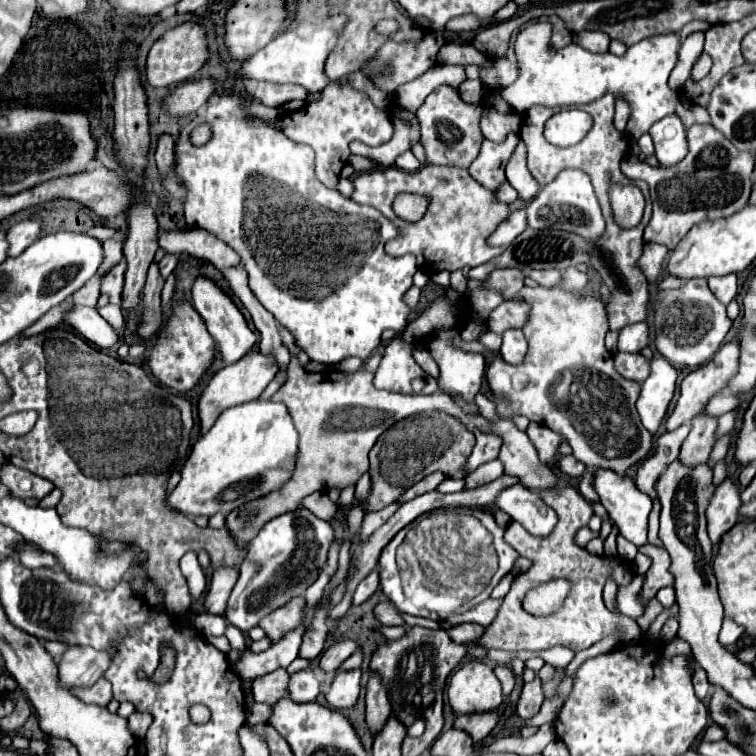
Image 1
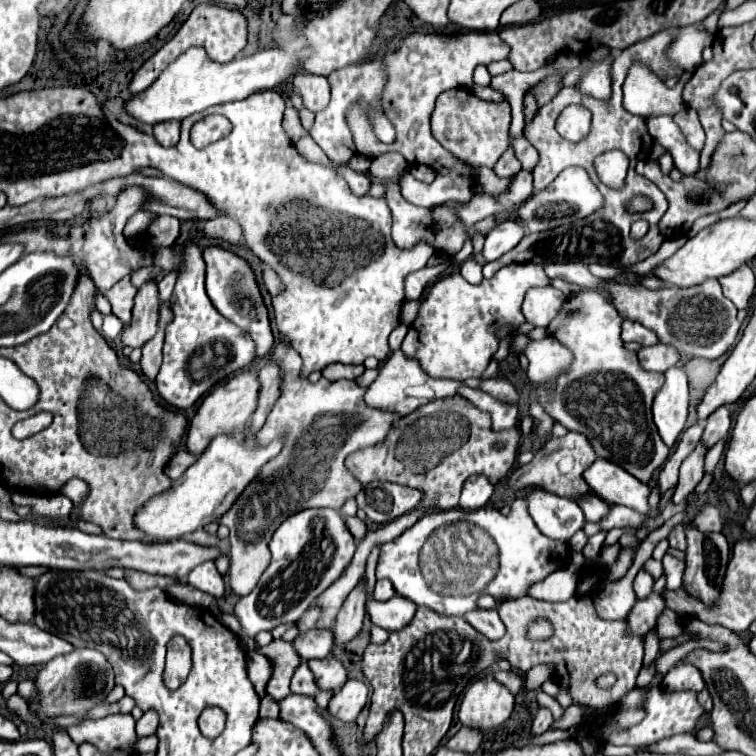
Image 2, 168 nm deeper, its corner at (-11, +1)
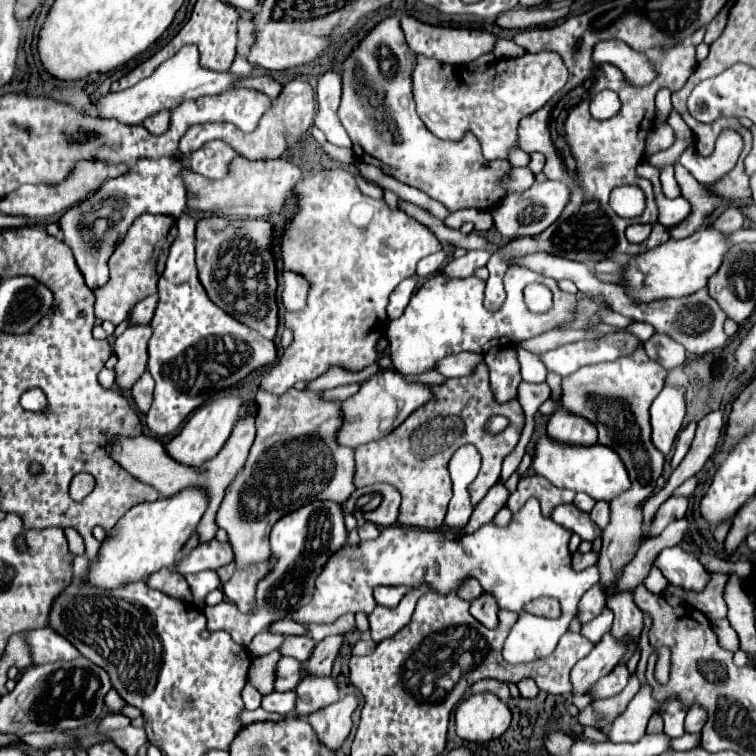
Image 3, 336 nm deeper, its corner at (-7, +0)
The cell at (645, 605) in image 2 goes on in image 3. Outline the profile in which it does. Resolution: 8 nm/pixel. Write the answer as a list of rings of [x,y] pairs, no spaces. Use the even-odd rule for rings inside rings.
[[[606,633],[602,641],[594,645],[590,655],[580,659],[580,663],[576,663],[576,667],[572,669],[572,687],[576,687],[572,695],[584,695],[584,691],[592,687],[592,683],[608,675],[608,671],[612,671],[612,667],[622,659],[624,651],[626,649],[610,633]]]

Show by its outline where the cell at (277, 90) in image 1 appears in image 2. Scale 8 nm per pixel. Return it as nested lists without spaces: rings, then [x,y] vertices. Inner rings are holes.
[[[286,108],[282,126],[284,126],[284,130],[286,130],[286,134],[290,136],[290,140],[292,140],[292,142],[296,142],[300,136],[308,134],[306,130],[302,130],[302,124],[300,124],[300,118],[298,118],[296,108]]]

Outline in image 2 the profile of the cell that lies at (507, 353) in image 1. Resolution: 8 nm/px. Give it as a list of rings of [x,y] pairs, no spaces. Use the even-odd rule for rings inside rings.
[[[546,336],[538,342],[530,342],[524,348],[524,356],[528,358],[526,376],[546,384],[550,378],[556,378],[572,360],[572,354],[552,336]]]

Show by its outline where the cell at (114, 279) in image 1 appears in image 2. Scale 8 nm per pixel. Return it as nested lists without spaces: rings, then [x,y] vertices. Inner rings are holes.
[[[138,186],[126,188],[122,194],[118,194],[116,204],[102,216],[102,218],[92,218],[88,222],[86,228],[86,242],[84,242],[84,262],[88,266],[88,272],[96,284],[96,288],[110,290],[116,282],[120,282],[120,278],[130,276],[132,272],[144,268],[144,266],[152,266],[152,254],[144,252],[144,250],[136,250],[132,246],[126,244],[126,238],[122,234],[122,228],[126,224],[126,220],[138,212],[138,208],[142,206],[142,202],[146,200],[144,190],[140,190]]]

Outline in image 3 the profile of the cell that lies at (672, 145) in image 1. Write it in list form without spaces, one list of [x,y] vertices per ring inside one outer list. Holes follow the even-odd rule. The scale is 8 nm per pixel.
[[[736,129],[724,131],[724,137],[718,137],[712,157],[702,157],[694,149],[686,149],[680,157],[680,163],[692,173],[692,177],[702,185],[712,185],[720,181],[736,165],[742,153],[744,141]]]

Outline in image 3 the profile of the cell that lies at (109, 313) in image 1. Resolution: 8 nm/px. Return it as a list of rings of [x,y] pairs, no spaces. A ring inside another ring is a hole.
[[[140,215],[128,229],[124,241],[116,247],[110,257],[110,279],[104,287],[94,289],[96,295],[96,317],[120,325],[130,309],[144,297],[158,291],[158,279],[164,273],[170,243],[176,239],[176,219],[168,215]]]

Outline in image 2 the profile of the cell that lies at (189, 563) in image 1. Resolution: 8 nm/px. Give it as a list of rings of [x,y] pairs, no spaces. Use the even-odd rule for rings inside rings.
[[[202,562],[200,566],[196,566],[196,570],[188,574],[188,584],[214,596],[214,600],[224,594],[224,578],[218,574],[214,562]]]

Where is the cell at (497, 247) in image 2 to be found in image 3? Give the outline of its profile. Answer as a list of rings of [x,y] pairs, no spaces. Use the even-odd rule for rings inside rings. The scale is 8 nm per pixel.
[[[468,251],[464,257],[450,261],[440,273],[446,279],[466,279],[472,277],[478,267],[484,267],[490,255],[486,251]]]

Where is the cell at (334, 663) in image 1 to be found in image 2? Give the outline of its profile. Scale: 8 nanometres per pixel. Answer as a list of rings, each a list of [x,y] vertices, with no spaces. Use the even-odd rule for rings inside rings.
[[[336,658],[310,660],[308,666],[310,666],[320,690],[340,690],[348,680],[344,664],[340,660],[336,660]]]

